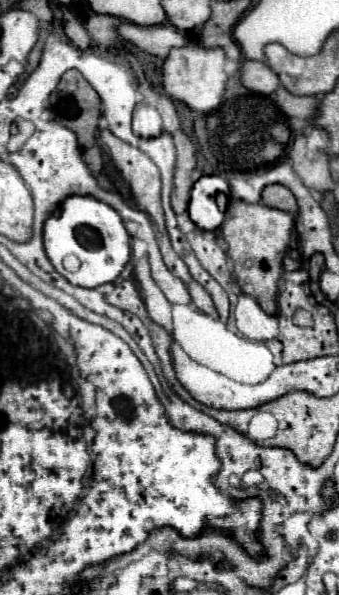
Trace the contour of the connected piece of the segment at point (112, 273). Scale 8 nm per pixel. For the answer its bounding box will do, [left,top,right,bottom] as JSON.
[44,197,130,289]

